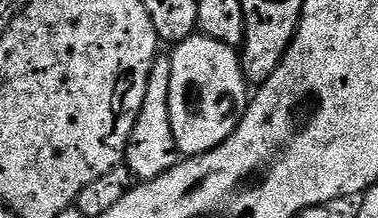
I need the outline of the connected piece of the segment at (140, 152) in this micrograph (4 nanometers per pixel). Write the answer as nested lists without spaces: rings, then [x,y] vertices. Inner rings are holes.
[[[158,56],[147,83],[147,95],[139,111],[139,119],[133,128],[129,146],[125,152],[124,164],[128,165],[138,182],[159,179],[179,163],[179,152],[175,143],[175,131],[171,127],[171,63],[169,57]]]

